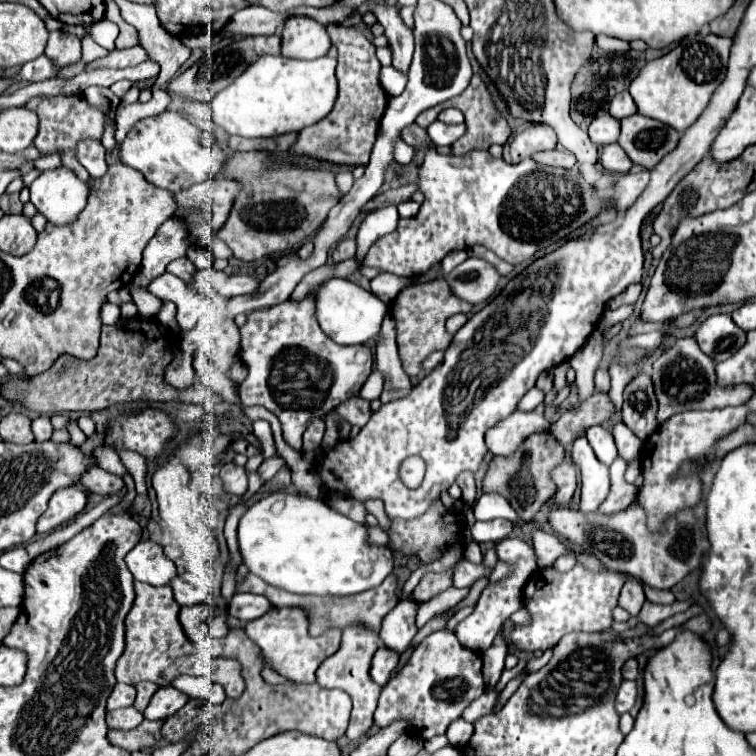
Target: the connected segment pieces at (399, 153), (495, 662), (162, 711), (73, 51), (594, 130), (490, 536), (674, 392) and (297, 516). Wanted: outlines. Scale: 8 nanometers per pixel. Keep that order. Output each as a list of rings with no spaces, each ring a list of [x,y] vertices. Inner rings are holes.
[[[397,141],[397,145],[395,145],[395,161],[399,163],[399,167],[409,165],[411,159],[413,159],[413,147],[409,147],[403,141]]]
[[[503,633],[497,635],[493,647],[489,647],[483,653],[483,679],[485,679],[485,691],[491,691],[495,683],[499,681],[505,665],[507,655],[507,637]]]
[[[159,687],[155,691],[155,695],[151,697],[143,715],[145,715],[145,719],[151,719],[151,721],[167,719],[169,715],[175,715],[187,701],[189,701],[189,697],[181,691],[177,691],[175,687]]]
[[[59,29],[49,31],[49,41],[45,47],[45,55],[57,63],[57,67],[65,67],[77,63],[81,59],[81,41],[77,35]]]
[[[608,104],[603,109],[597,111],[593,123],[589,125],[589,137],[595,145],[603,147],[609,143],[617,143],[619,139],[619,121],[615,117],[611,117],[608,113]]]
[[[491,519],[491,521],[477,521],[471,527],[473,539],[477,543],[497,543],[501,539],[505,539],[509,533],[513,531],[511,521],[507,519]]]
[[[693,337],[677,339],[675,345],[669,347],[669,351],[661,353],[651,367],[651,377],[659,401],[659,413],[657,413],[659,423],[667,421],[675,413],[683,413],[689,409],[717,409],[725,405],[741,405],[753,395],[751,393],[753,389],[749,385],[719,387],[715,383],[715,363],[705,353],[701,353]]]
[[[271,493],[253,503],[237,527],[247,569],[265,583],[297,595],[355,595],[373,589],[393,571],[393,551],[373,545],[365,525],[327,507],[321,499]]]

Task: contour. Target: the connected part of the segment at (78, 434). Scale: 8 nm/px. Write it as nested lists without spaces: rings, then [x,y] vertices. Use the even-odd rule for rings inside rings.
[[[71,419],[69,423],[67,423],[67,431],[69,431],[69,437],[71,437],[71,441],[73,441],[73,445],[83,445],[85,443],[85,433],[79,429],[79,425],[77,425],[77,421],[75,419]]]

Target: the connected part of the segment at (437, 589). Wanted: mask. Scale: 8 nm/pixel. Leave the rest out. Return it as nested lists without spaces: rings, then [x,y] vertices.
[[[447,571],[447,573],[429,573],[429,575],[425,575],[423,579],[421,579],[421,583],[415,587],[415,591],[413,591],[413,597],[417,599],[417,601],[429,601],[431,597],[435,597],[437,593],[441,593],[441,591],[445,591],[447,587],[451,587],[453,585],[453,573],[451,571]]]

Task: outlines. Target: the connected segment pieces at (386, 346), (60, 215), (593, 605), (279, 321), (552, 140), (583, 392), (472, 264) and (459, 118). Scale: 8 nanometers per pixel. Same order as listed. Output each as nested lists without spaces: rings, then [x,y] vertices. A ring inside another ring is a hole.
[[[387,315],[383,319],[383,327],[381,327],[383,339],[377,345],[377,353],[375,353],[375,363],[377,369],[383,373],[385,385],[383,385],[383,393],[381,393],[381,403],[399,399],[409,395],[413,383],[407,377],[407,373],[403,371],[401,359],[397,355],[397,343],[395,343],[395,321],[391,315]]]
[[[63,165],[43,171],[31,183],[31,203],[51,223],[71,223],[87,205],[89,185]]]
[[[577,563],[571,571],[559,573],[553,567],[537,569],[533,577],[529,577],[523,589],[523,601],[529,611],[529,625],[513,625],[509,643],[517,651],[533,653],[537,649],[547,651],[557,645],[557,641],[573,631],[601,633],[611,629],[613,625],[613,609],[617,607],[621,587],[625,577],[605,577],[605,573],[593,573],[581,563]]]
[[[307,295],[299,303],[285,301],[279,303],[277,307],[249,313],[245,325],[239,327],[239,335],[241,335],[239,357],[249,369],[247,379],[239,385],[241,403],[263,405],[265,409],[273,411],[281,421],[285,441],[297,451],[301,451],[301,435],[307,429],[307,425],[333,411],[347,397],[357,395],[373,369],[373,353],[367,345],[339,345],[321,331],[315,319],[315,299],[311,295]]]
[[[527,123],[523,129],[519,129],[503,145],[503,159],[507,163],[517,164],[525,157],[531,157],[537,151],[555,149],[557,135],[549,125],[541,123]]]
[[[599,329],[593,331],[593,335],[587,339],[587,343],[583,345],[583,349],[579,349],[573,357],[571,357],[571,367],[577,373],[575,379],[575,387],[577,387],[577,395],[579,401],[585,401],[591,397],[591,393],[595,391],[593,385],[593,373],[601,363],[603,357],[603,333]]]
[[[469,257],[461,265],[457,265],[447,277],[451,291],[469,303],[481,303],[495,295],[497,285],[501,281],[495,265],[487,263],[479,257]]]
[[[445,109],[439,113],[439,121],[445,121],[449,125],[457,125],[457,123],[463,123],[463,113],[457,109]]]

